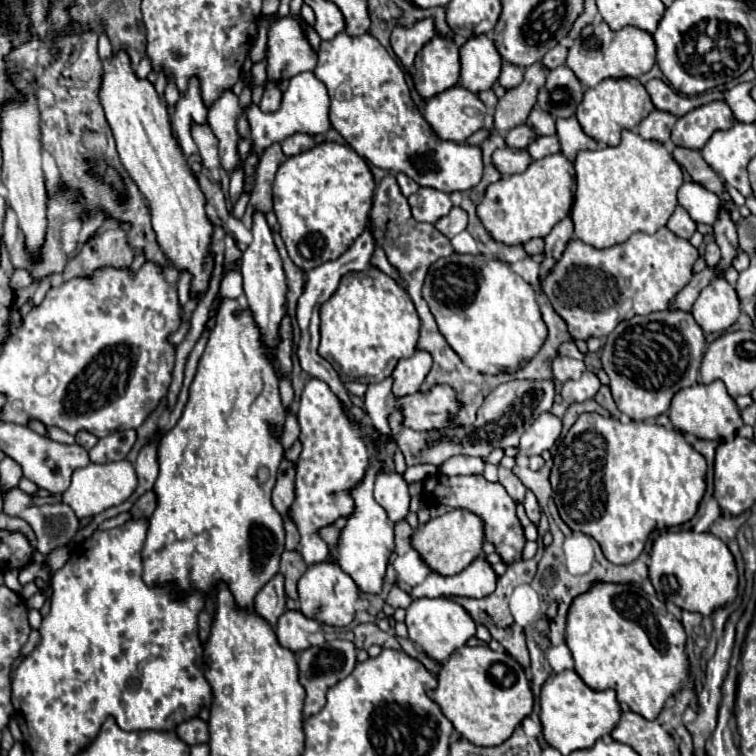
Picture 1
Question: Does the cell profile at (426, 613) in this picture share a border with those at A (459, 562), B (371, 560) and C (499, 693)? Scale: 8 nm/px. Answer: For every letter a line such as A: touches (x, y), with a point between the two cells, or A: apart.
A: apart
B: apart
C: touches (453, 652)

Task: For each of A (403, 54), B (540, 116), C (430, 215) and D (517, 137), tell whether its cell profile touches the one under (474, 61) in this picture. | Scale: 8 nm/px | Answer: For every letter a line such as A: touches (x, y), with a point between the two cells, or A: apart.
A: apart
B: apart
C: apart
D: apart

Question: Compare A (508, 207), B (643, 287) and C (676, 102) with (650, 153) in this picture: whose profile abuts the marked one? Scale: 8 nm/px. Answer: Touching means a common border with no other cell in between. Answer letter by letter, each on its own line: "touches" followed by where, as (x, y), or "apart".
A: touches (573, 189)
B: touches (617, 244)
C: apart

